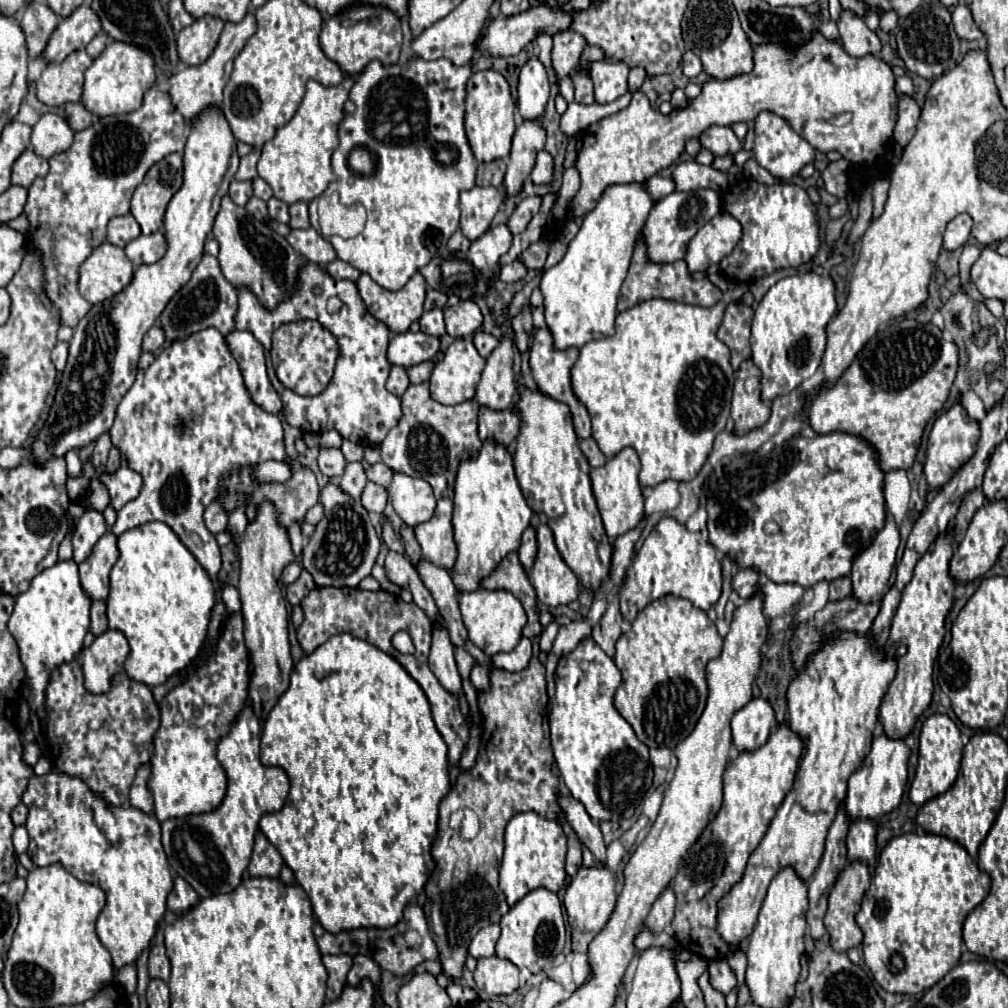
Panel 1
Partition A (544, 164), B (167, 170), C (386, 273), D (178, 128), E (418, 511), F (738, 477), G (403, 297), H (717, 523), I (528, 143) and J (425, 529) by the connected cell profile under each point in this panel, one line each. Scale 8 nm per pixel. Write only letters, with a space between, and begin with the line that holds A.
A
B
C
D
E
F H
G
I
J

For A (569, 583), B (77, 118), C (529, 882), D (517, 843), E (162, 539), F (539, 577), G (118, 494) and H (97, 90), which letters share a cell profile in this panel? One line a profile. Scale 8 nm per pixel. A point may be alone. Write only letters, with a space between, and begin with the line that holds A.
A F
B
C D
E
G
H

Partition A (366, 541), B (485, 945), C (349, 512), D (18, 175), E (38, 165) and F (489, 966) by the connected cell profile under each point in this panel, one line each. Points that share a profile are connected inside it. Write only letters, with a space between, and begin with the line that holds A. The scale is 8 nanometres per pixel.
A C
B
D E
F

